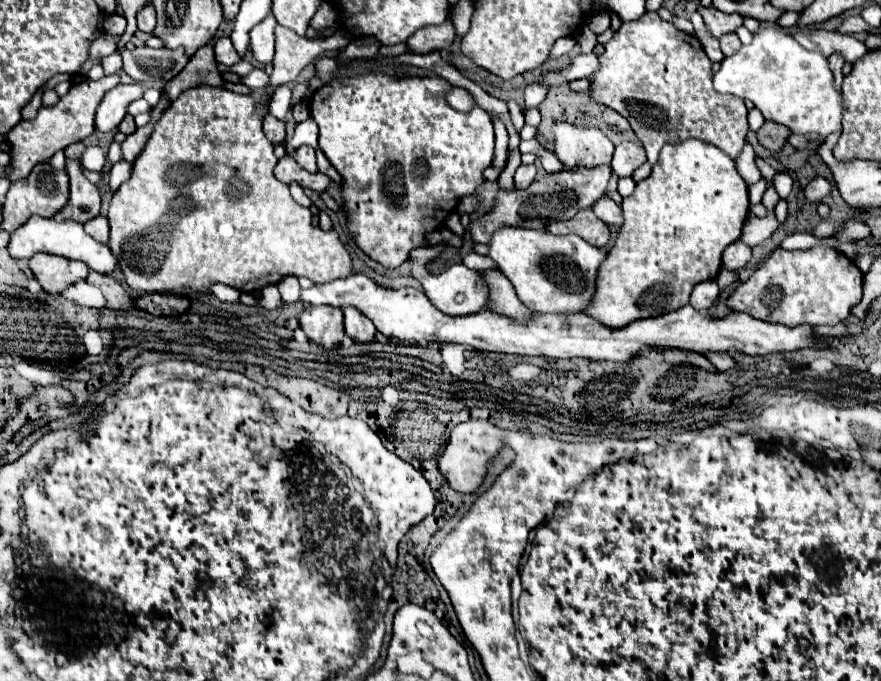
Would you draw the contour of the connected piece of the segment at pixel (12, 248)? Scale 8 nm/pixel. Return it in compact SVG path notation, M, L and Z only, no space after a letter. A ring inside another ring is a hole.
M32 216L26 224L22 224L18 230L12 232L8 252L12 254L12 258L30 258L36 252L50 252L50 254L58 254L64 258L72 258L72 260L82 260L86 262L88 268L96 270L98 274L114 274L120 270L120 262L112 254L112 250L106 244L96 242L90 234L86 234L84 224L72 222L72 220L56 222L54 218Z

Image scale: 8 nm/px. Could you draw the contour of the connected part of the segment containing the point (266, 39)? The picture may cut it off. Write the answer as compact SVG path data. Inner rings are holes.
M270 14L266 20L262 20L258 26L250 30L250 50L254 58L262 64L274 62L274 42L276 42L274 28L276 28L276 20Z

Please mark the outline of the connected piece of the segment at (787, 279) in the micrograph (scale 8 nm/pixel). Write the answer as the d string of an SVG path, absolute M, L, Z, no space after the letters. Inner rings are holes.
M822 244L822 246L814 246L808 250L794 250L794 252L776 248L772 256L748 278L748 282L740 284L732 292L732 296L728 298L728 306L734 312L746 312L746 314L754 312L752 314L754 318L766 322L778 322L784 326L802 326L802 324L818 326L818 324L842 322L846 316L850 316L852 306L856 306L860 298L862 298L862 272L848 256Z

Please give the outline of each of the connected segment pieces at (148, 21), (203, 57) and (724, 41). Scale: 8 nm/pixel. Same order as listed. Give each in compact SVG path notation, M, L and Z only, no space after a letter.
M152 4L144 6L140 10L140 14L136 14L136 20L138 20L138 30L142 32L152 32L154 26L156 26L156 10Z
M210 43L200 48L188 61L185 68L166 84L164 92L170 100L176 100L184 90L210 84L210 86L222 86L222 75L216 66L215 54Z
M734 32L732 34L724 34L724 38L720 38L720 48L722 48L724 56L732 56L740 48L738 36Z

